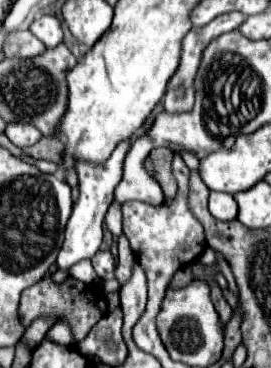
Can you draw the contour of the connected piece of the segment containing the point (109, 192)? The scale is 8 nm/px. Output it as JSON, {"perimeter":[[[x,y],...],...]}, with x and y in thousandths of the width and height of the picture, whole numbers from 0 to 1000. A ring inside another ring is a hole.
{"perimeter":[[[461,380],[461,386],[432,391],[417,418],[380,446],[343,446],[343,440],[314,440],[314,435],[292,435],[277,446],[284,484],[292,484],[292,538],[269,554],[262,592],[240,614],[240,658],[210,696],[210,723],[225,734],[255,734],[269,717],[284,717],[306,701],[343,701],[343,690],[365,679],[373,647],[380,647],[380,592],[387,592],[402,554],[417,549],[417,516],[446,495],[454,435],[461,435],[476,402],[483,402],[483,380]]]}

